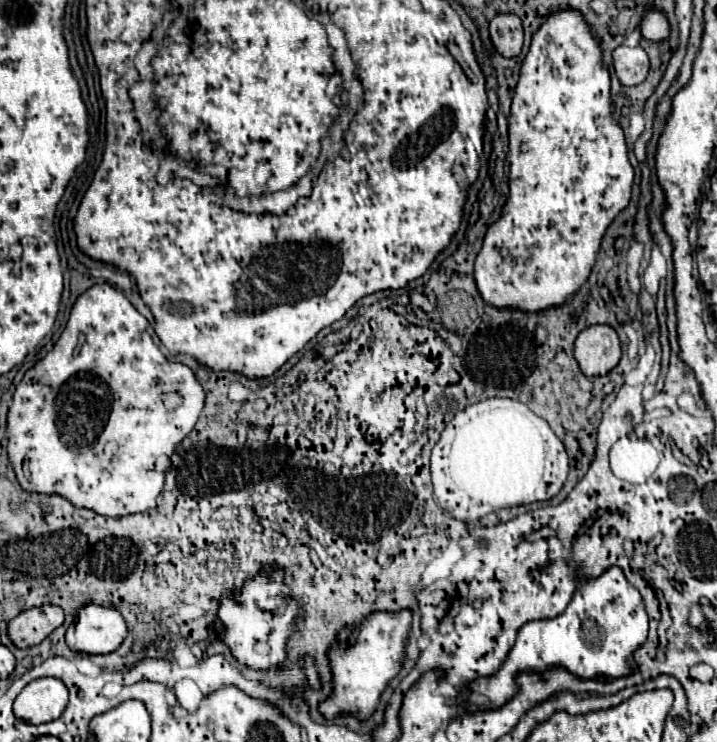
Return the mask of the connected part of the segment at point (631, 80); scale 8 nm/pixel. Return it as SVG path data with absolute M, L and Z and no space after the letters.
M616 47L612 51L612 57L614 57L616 77L622 85L638 85L646 79L650 63L642 47L634 47L634 49Z

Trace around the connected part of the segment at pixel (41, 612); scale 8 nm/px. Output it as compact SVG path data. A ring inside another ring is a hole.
M42 605L22 611L8 623L10 641L24 649L42 643L54 629L64 623L64 611L58 605Z

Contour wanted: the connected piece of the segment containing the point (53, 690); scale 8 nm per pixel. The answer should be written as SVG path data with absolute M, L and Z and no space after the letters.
M42 677L28 683L14 701L16 719L32 725L54 721L68 705L66 685L54 677Z

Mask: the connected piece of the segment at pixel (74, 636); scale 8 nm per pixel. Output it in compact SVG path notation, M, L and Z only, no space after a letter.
M84 605L74 623L66 629L66 645L72 651L90 655L104 655L116 651L128 629L122 615L116 609L100 605Z

